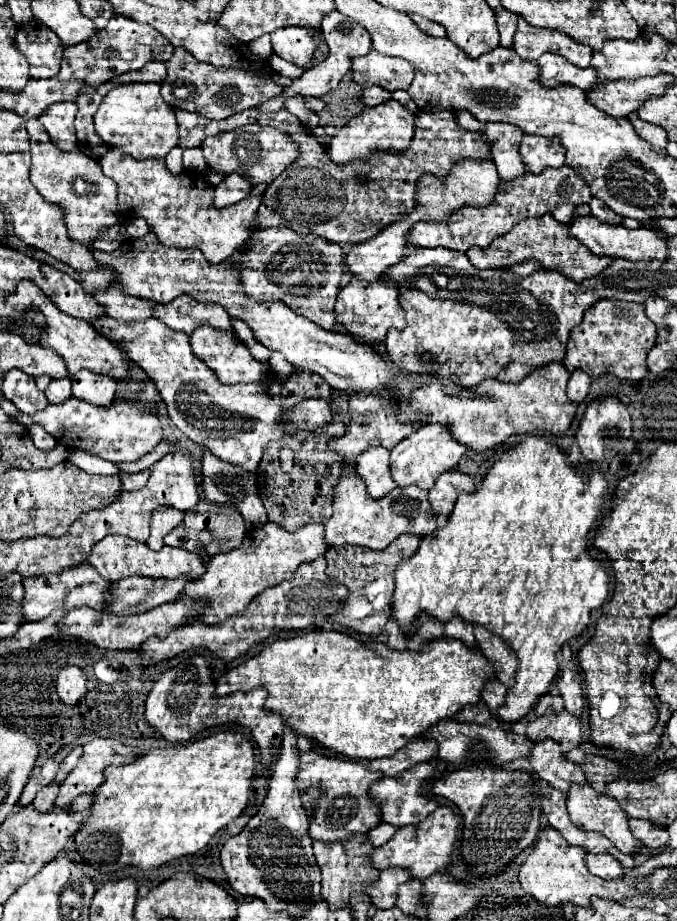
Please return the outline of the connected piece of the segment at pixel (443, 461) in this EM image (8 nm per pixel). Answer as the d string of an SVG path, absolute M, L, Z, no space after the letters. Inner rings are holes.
M428 423L424 427L420 427L418 431L414 431L412 435L408 435L404 441L400 441L394 449L392 449L392 477L396 479L396 483L400 487L404 485L418 485L420 489L428 491L434 481L438 479L440 473L450 471L452 467L458 465L460 457L466 453L466 445L458 443L456 437L452 437L452 433L448 431L446 425L440 423Z

